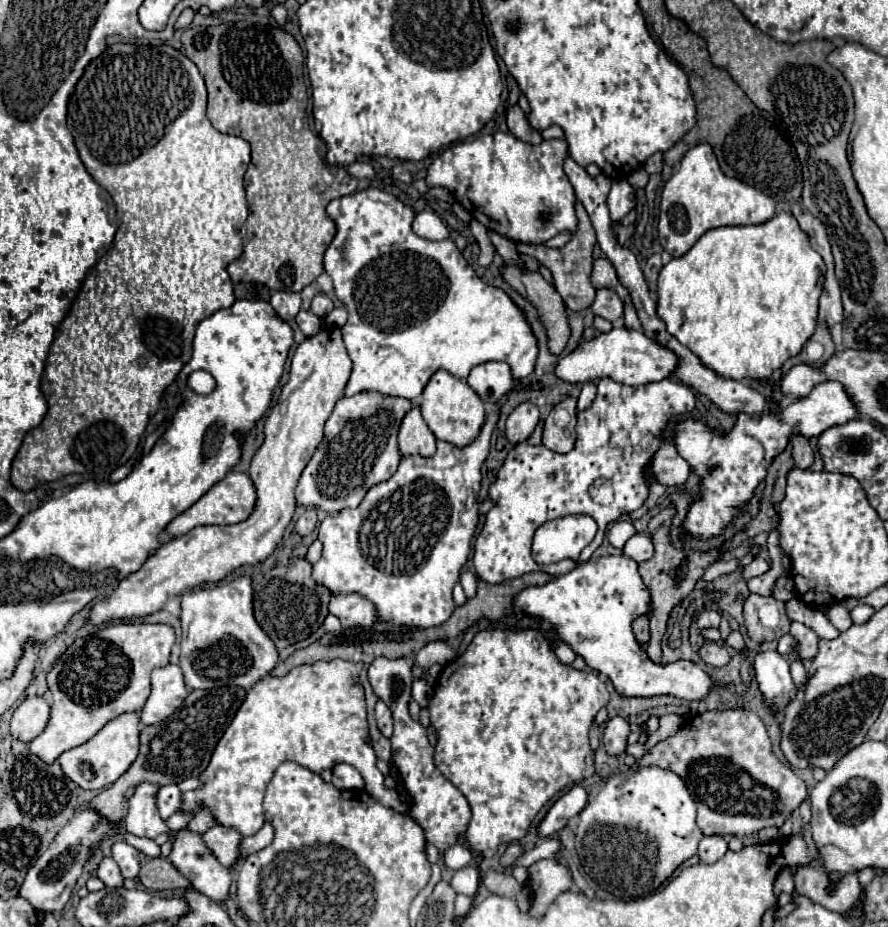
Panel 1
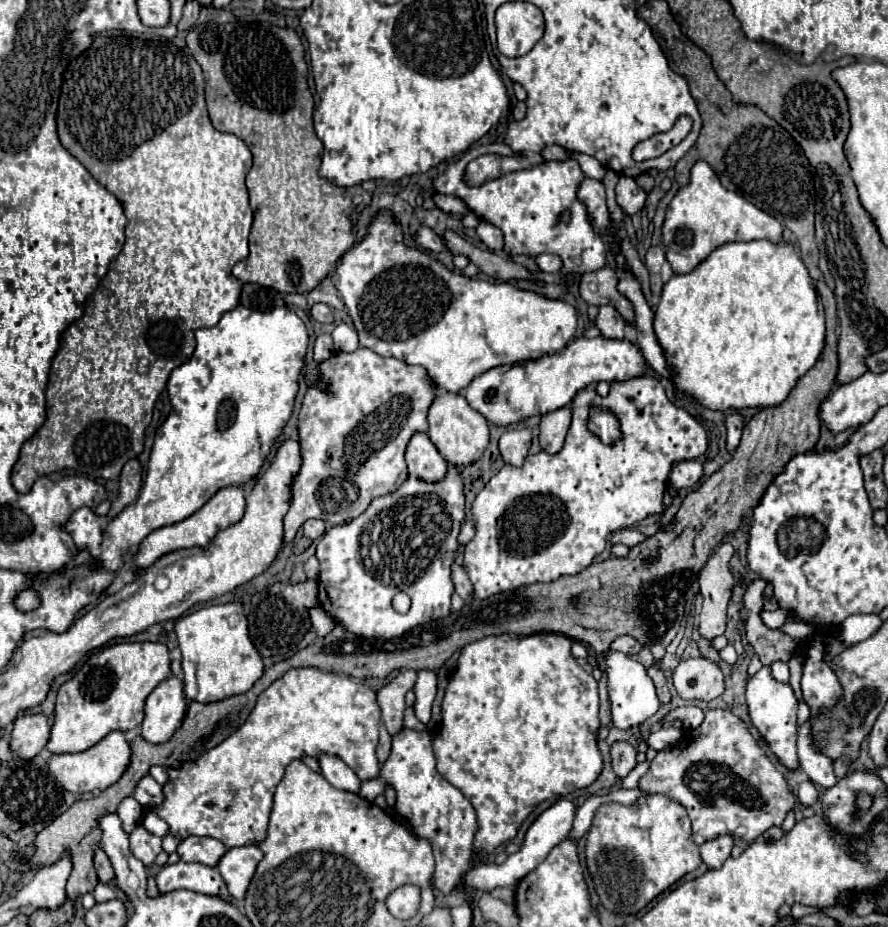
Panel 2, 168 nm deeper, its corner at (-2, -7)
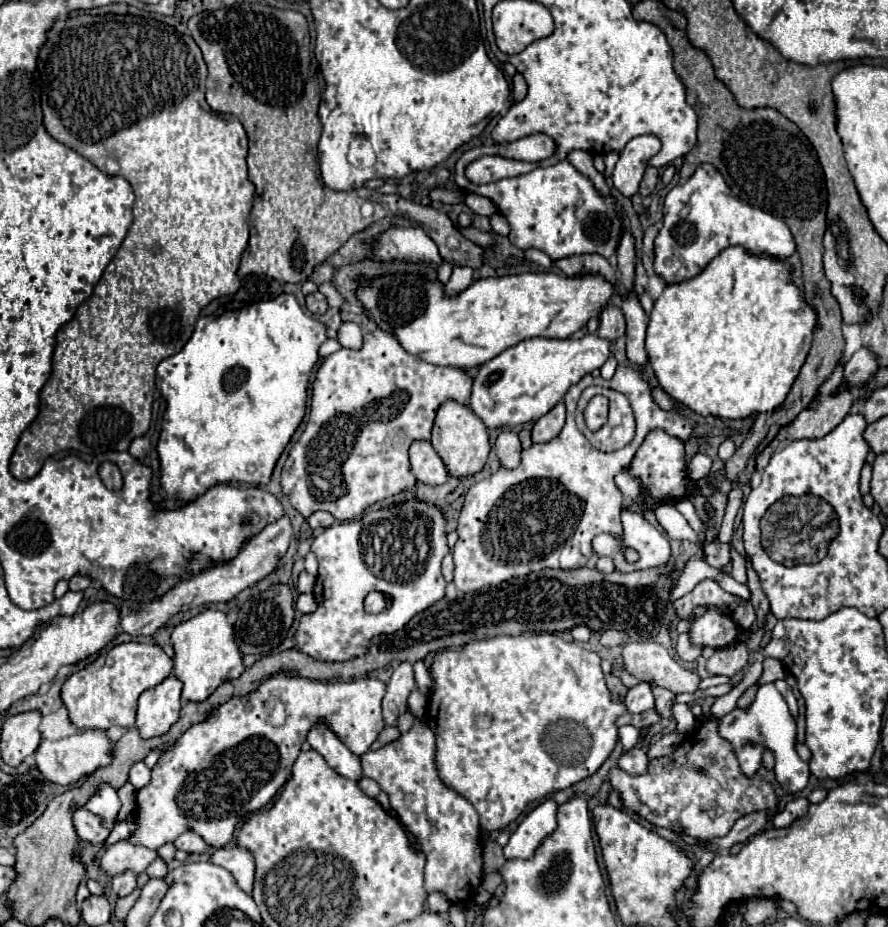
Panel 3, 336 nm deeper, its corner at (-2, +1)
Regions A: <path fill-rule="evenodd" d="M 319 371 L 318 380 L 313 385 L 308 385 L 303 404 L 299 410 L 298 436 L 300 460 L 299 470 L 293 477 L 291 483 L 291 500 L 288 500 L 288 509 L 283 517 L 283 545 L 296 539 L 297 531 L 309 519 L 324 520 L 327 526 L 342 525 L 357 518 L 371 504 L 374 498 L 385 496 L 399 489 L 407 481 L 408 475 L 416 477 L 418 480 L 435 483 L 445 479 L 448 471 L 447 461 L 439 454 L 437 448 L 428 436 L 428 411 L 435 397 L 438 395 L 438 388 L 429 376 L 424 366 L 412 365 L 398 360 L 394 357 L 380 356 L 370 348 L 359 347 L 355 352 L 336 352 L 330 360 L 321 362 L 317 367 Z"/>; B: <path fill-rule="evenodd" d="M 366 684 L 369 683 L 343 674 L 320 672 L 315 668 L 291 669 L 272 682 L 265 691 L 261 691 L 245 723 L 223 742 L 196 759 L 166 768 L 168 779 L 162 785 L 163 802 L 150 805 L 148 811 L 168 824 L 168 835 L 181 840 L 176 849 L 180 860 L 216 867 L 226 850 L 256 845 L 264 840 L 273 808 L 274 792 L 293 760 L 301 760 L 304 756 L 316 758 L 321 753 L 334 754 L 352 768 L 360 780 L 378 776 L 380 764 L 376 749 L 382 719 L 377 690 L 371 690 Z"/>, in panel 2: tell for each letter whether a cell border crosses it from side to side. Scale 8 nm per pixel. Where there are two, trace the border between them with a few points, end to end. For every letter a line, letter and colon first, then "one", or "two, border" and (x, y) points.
A: two, border (427, 433), (415, 433), (406, 445), (404, 458), (408, 474)
B: two, border (181, 840), (188, 835), (210, 836), (215, 837), (226, 849)

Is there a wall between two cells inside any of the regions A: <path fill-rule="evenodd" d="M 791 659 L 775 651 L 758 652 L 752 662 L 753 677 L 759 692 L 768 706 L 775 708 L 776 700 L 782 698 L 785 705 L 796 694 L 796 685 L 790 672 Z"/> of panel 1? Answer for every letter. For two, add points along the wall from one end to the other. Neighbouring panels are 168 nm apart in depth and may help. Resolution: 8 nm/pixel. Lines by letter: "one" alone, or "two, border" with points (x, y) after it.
A: one

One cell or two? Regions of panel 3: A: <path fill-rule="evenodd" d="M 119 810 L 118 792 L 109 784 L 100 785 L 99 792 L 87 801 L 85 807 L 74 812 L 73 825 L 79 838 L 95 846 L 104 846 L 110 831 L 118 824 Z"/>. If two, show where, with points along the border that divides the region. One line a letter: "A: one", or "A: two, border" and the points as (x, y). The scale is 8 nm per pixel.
A: two, border (83, 807), (93, 812), (99, 818), (101, 824), (109, 831)

